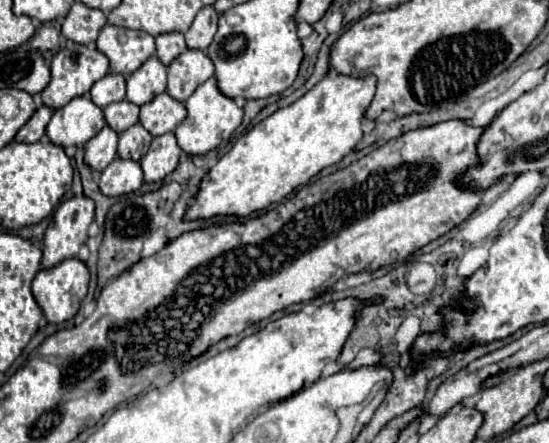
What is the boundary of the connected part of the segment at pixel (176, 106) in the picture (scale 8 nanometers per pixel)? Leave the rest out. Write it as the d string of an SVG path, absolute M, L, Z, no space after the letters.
M162 92L152 102L140 106L140 124L152 134L162 136L172 132L186 118L186 106Z

